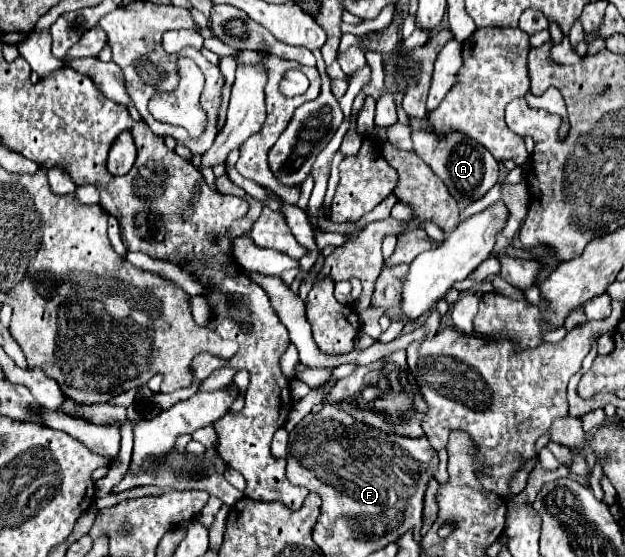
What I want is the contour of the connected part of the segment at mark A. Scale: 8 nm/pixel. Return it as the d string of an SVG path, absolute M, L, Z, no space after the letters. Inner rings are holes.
M419 129L413 131L413 145L415 153L447 185L449 193L457 201L483 197L499 179L499 163L493 159L493 155L483 145L477 145L477 141L471 141L471 137L465 137L463 133L449 133L449 137L437 137L437 133L433 131Z

